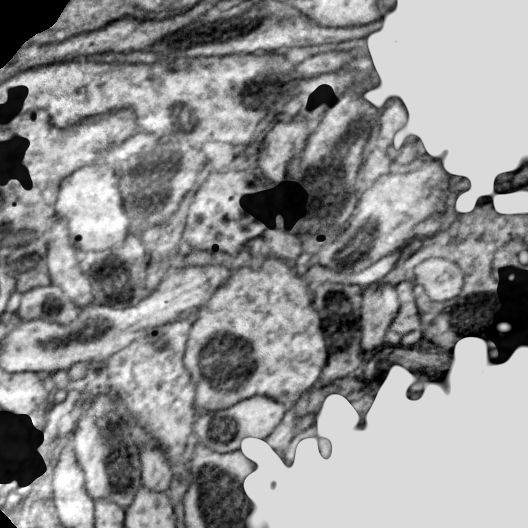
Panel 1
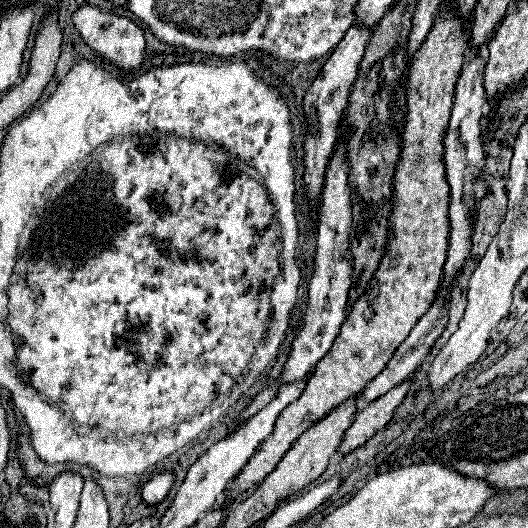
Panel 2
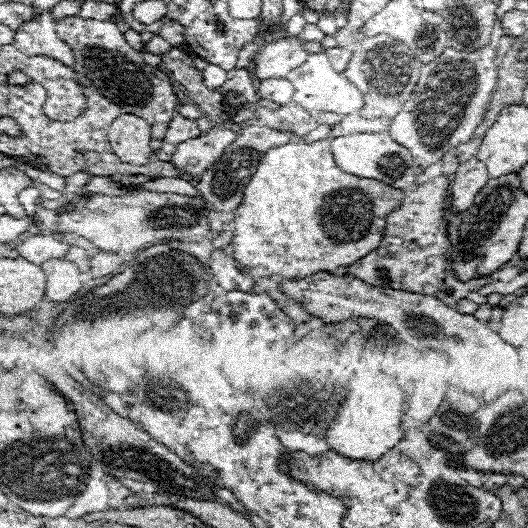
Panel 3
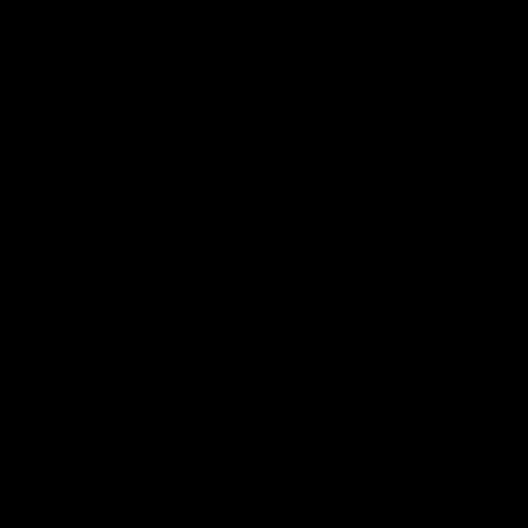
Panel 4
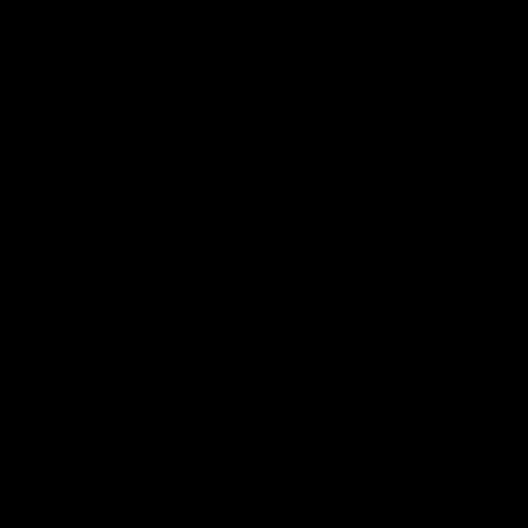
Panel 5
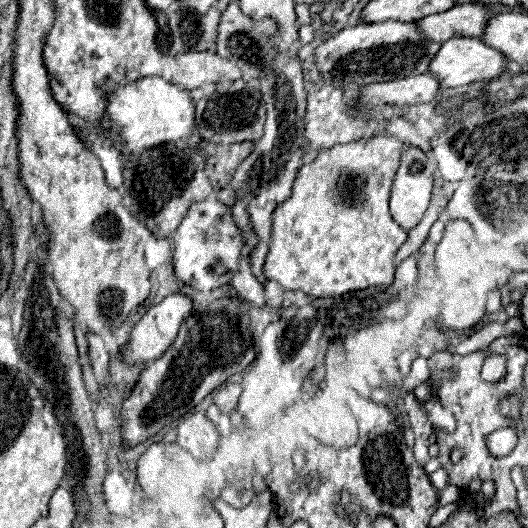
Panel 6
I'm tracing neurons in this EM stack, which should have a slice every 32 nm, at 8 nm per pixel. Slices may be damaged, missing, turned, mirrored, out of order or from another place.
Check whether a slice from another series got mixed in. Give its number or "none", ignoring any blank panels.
2

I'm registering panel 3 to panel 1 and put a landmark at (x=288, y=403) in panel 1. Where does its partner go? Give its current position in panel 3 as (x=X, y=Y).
(x=326, y=143)

